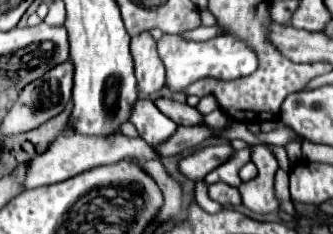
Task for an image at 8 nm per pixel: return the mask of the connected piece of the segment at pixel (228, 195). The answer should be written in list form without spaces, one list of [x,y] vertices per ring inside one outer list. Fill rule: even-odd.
[[[224,182],[209,185],[208,194],[213,201],[217,201],[221,205],[238,206],[242,203],[238,188],[231,187]]]

